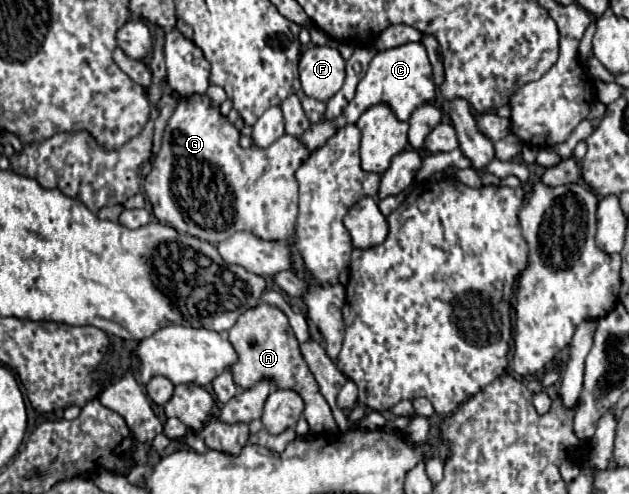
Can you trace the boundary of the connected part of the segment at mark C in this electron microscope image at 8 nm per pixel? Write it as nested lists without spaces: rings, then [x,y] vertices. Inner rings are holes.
[[[415,41],[415,43],[405,43],[405,45],[399,45],[395,49],[387,49],[387,51],[379,51],[373,61],[369,63],[369,69],[367,73],[363,75],[363,79],[359,81],[357,85],[357,93],[355,93],[355,99],[345,107],[343,115],[339,115],[337,119],[333,121],[325,121],[325,123],[317,123],[317,125],[311,125],[309,131],[305,131],[299,141],[305,145],[305,149],[309,151],[315,151],[319,149],[339,127],[347,125],[347,123],[355,123],[359,119],[359,115],[369,109],[371,105],[377,105],[377,103],[387,103],[389,107],[393,107],[395,115],[399,121],[407,121],[409,115],[423,103],[431,101],[435,97],[435,83],[433,83],[433,75],[431,75],[431,63],[429,63],[429,57],[427,57],[427,51],[425,47]]]

